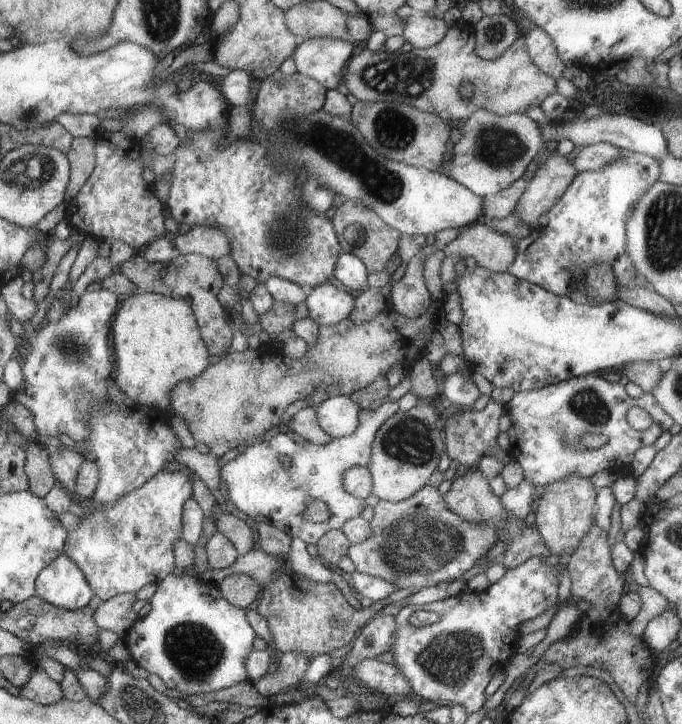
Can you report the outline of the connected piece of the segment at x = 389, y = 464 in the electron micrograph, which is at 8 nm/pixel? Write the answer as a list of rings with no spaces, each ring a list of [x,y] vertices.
[[[418,404],[411,410],[394,414],[381,427],[367,465],[373,482],[373,496],[381,501],[398,503],[417,494],[424,487],[428,478],[434,474],[440,456],[444,454],[445,438],[440,424],[444,424],[444,420],[438,418],[432,404]]]

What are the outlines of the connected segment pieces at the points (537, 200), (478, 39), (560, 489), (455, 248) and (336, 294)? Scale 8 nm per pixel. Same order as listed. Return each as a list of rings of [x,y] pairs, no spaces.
[[[552,152],[546,162],[538,167],[534,178],[529,180],[514,214],[530,229],[539,228],[538,218],[557,205],[578,174],[566,156]]]
[[[485,15],[474,29],[474,50],[484,60],[500,58],[521,36],[518,25],[510,16]]]
[[[568,474],[568,478],[542,486],[539,490],[536,516],[536,530],[544,544],[552,550],[552,555],[572,555],[580,542],[590,533],[595,522],[596,493],[590,478]]]
[[[479,220],[466,226],[443,252],[446,257],[474,258],[478,267],[494,273],[506,273],[514,263],[517,240],[486,225],[487,221]]]
[[[328,281],[313,289],[305,302],[308,317],[319,326],[337,324],[352,314],[357,294],[341,290]]]

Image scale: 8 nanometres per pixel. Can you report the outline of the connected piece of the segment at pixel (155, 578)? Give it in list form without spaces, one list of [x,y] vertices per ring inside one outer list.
[[[82,462],[76,478],[76,496],[83,501],[84,516],[80,518],[78,529],[69,532],[65,545],[65,554],[76,562],[76,566],[85,574],[86,582],[102,601],[126,593],[136,593],[146,584],[159,584],[168,574],[177,571],[174,542],[182,536],[182,506],[193,497],[193,482],[190,470],[170,472],[163,470],[150,478],[148,482],[130,494],[118,498],[114,506],[92,502],[98,487],[98,464]]]

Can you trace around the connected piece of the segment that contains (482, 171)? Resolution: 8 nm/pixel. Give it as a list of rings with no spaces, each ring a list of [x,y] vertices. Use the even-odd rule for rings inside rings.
[[[486,108],[474,110],[470,120],[457,124],[453,156],[440,166],[440,174],[450,176],[484,199],[498,194],[517,182],[544,146],[542,130],[526,114],[498,115]]]

